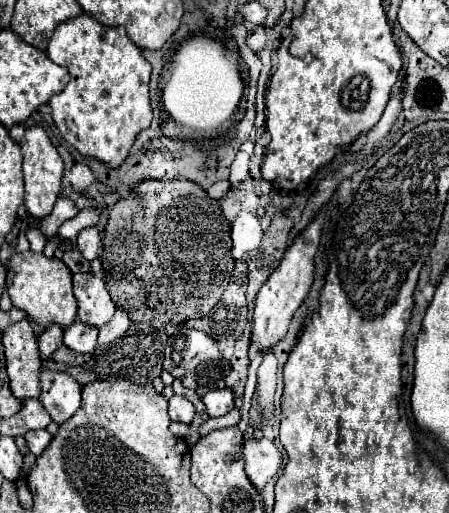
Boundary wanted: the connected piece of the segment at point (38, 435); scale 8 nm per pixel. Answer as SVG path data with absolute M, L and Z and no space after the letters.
M32 430L28 432L26 436L26 444L28 444L28 450L34 454L34 456L40 456L44 452L44 448L50 444L52 436L46 432L46 430Z

